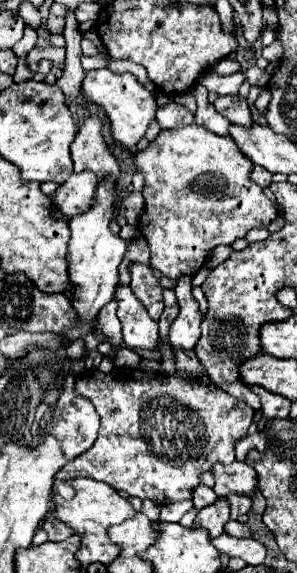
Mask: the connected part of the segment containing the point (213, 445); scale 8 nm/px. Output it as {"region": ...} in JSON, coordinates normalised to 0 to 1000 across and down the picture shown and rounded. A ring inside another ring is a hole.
{"region":[[[387,642],[367,653],[340,646],[286,649],[253,663],[266,691],[300,695],[340,726],[333,761],[293,789],[219,810],[185,834],[320,834],[360,841],[387,855],[414,855],[434,866],[475,873],[515,873],[576,880],[596,873],[636,873],[650,852],[670,845],[670,831],[717,817],[724,806],[778,810],[791,803],[791,771],[832,761],[832,747],[852,733],[852,712],[825,702],[744,684],[717,674],[704,656],[636,656],[603,649],[596,656],[495,653],[488,646],[414,646]]]}

